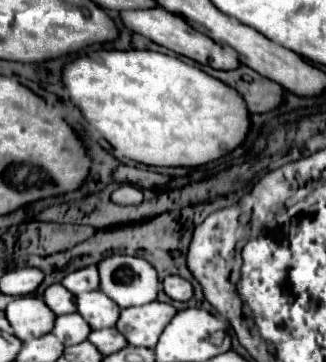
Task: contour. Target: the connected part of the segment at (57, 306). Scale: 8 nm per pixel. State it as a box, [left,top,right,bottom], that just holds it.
[44,284,76,314]

